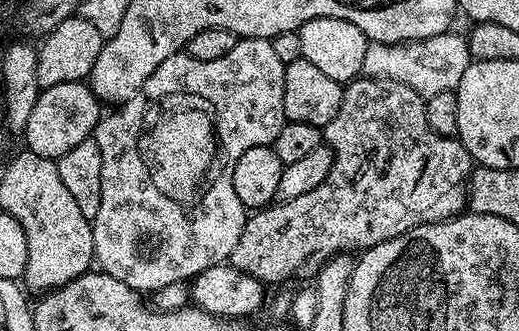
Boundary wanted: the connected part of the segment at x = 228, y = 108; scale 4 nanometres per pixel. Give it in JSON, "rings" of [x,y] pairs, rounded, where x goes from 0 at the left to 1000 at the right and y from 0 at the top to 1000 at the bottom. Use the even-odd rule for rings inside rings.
{"rings":[[[461,115],[434,172],[416,184],[378,184],[370,169],[345,160],[324,172],[268,275],[233,314],[214,341],[198,344],[181,384],[179,417],[193,438],[193,631],[185,631],[185,656],[177,665],[181,692],[181,776],[187,804],[206,831],[224,837],[224,849],[239,849],[268,885],[295,885],[301,873],[316,873],[316,861],[331,861],[331,849],[349,855],[372,846],[374,834],[393,825],[408,801],[424,801],[441,785],[447,752],[455,752],[455,728],[462,728],[462,704],[478,659],[478,628],[455,595],[455,571],[447,562],[447,511],[455,511],[455,486],[462,486],[468,462],[487,444],[518,444],[528,429],[532,402],[551,369],[547,341],[547,221],[551,193],[532,172],[516,118]]]}

